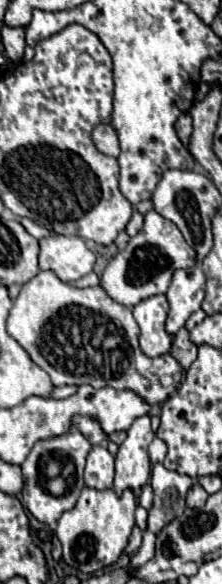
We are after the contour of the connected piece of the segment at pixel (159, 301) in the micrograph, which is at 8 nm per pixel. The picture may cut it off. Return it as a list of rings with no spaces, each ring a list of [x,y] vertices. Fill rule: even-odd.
[[[151,296],[133,308],[133,316],[141,328],[139,344],[143,354],[155,358],[171,350],[173,338],[165,332],[169,304],[165,296]]]

